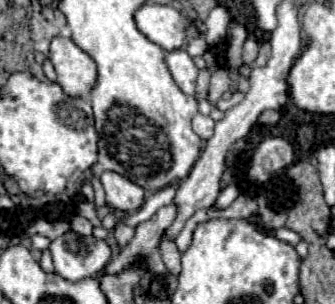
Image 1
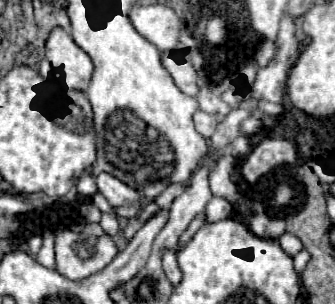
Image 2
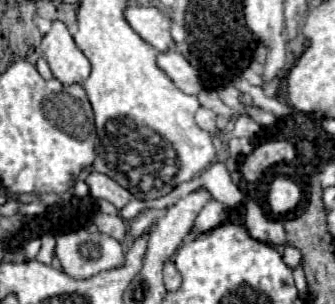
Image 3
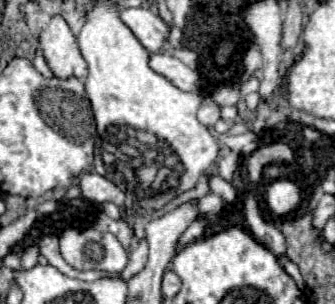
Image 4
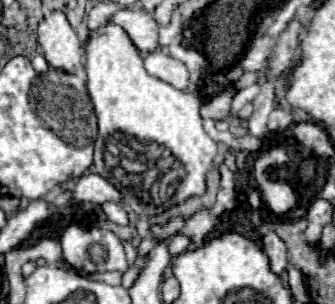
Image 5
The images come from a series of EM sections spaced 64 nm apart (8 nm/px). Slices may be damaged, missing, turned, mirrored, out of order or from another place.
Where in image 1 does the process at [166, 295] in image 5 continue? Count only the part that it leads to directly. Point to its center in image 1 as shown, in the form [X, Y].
[170, 254]

